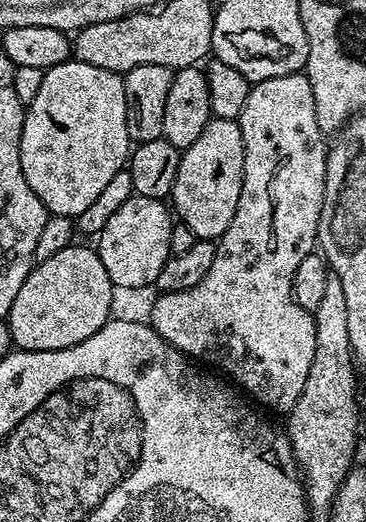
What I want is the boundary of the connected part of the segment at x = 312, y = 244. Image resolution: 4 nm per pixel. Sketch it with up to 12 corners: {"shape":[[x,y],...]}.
{"shape":[[305,73],[253,83],[216,260],[148,322],[259,407],[316,356],[294,273],[328,142]]}

